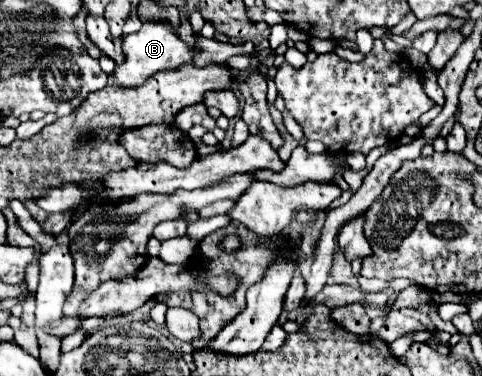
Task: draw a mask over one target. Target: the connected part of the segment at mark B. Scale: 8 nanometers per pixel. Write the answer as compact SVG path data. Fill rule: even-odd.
M145 22L139 32L123 38L123 54L125 54L125 62L113 70L111 80L115 86L135 88L161 70L179 68L187 64L191 52L189 46L181 44L181 38L177 38L177 34L171 28L167 28L163 22Z

